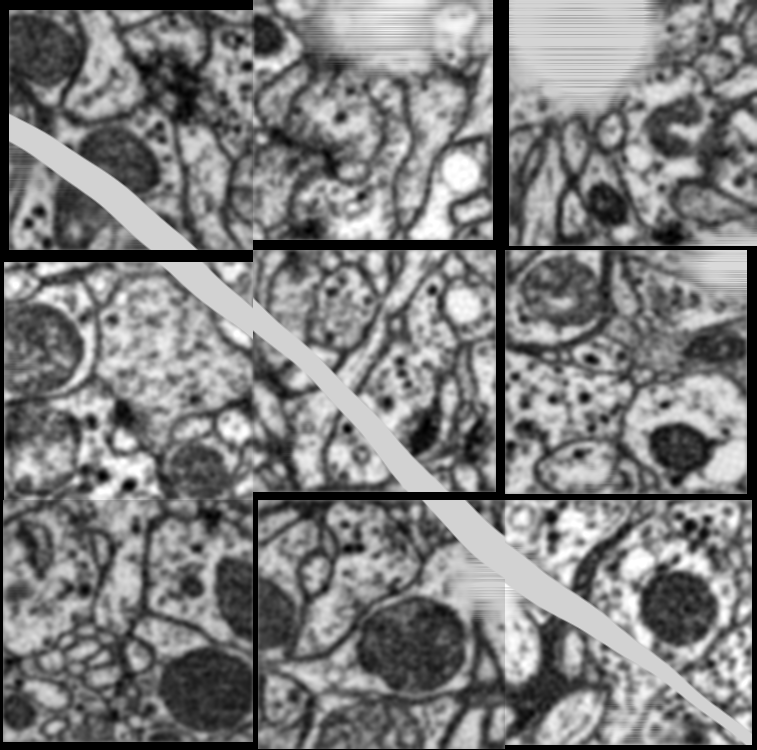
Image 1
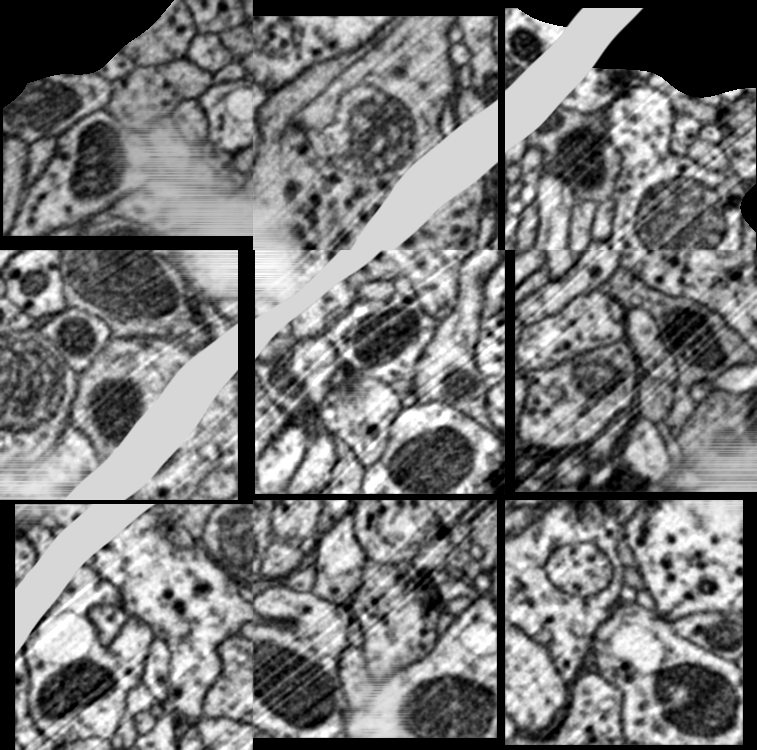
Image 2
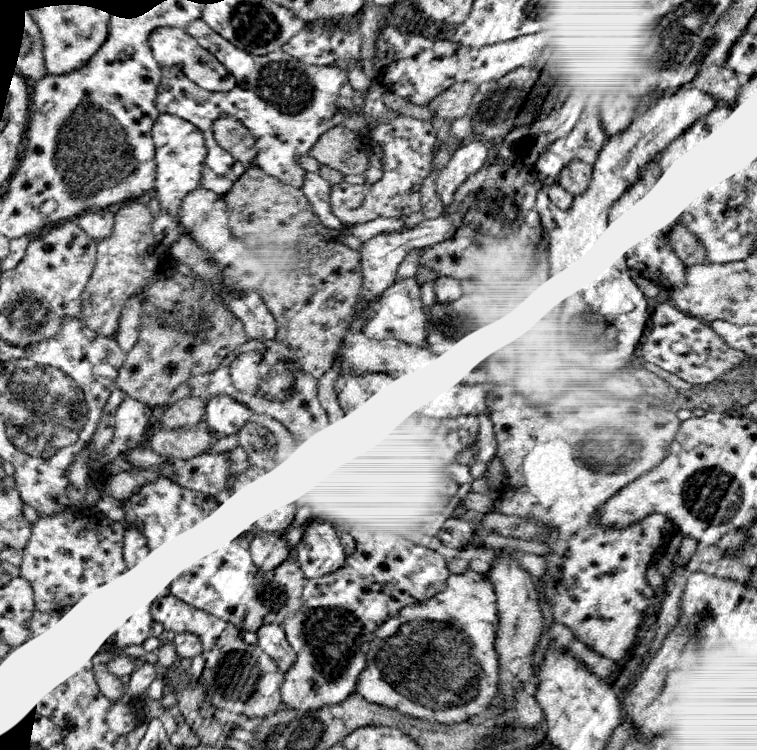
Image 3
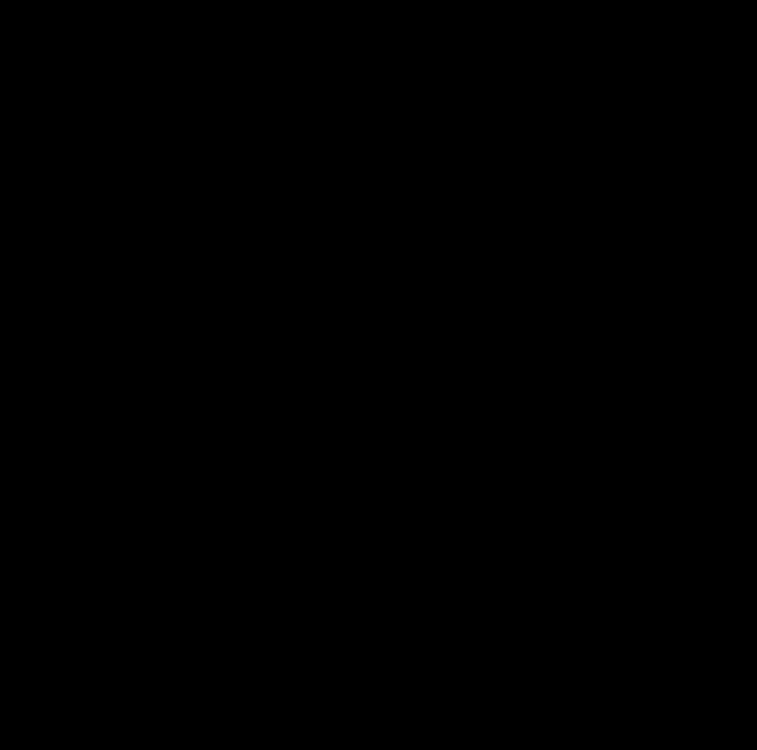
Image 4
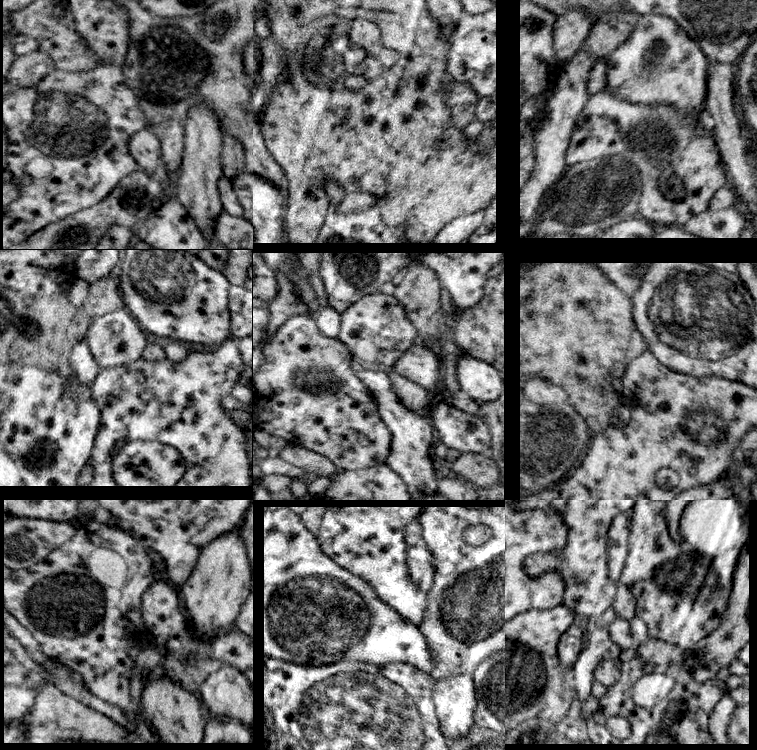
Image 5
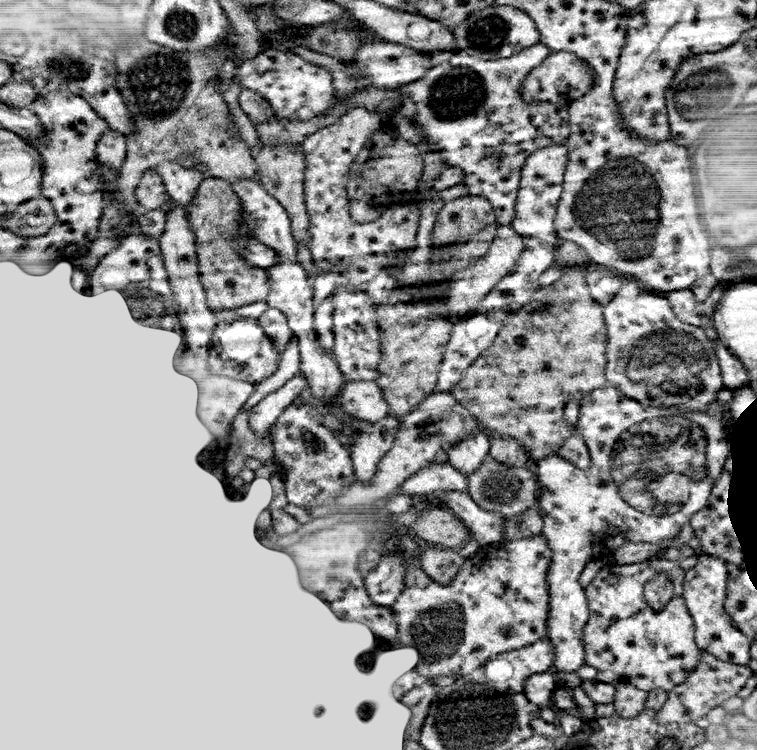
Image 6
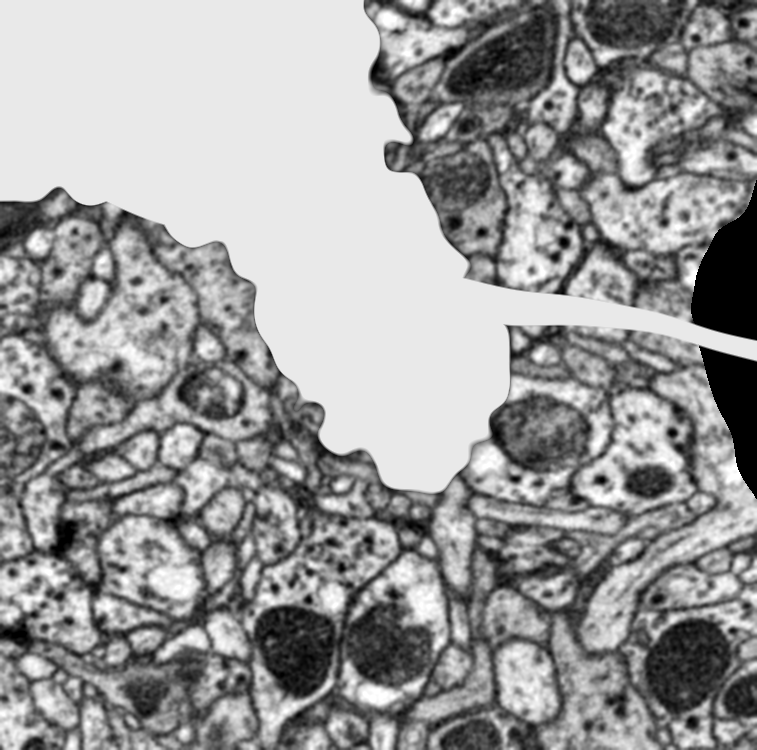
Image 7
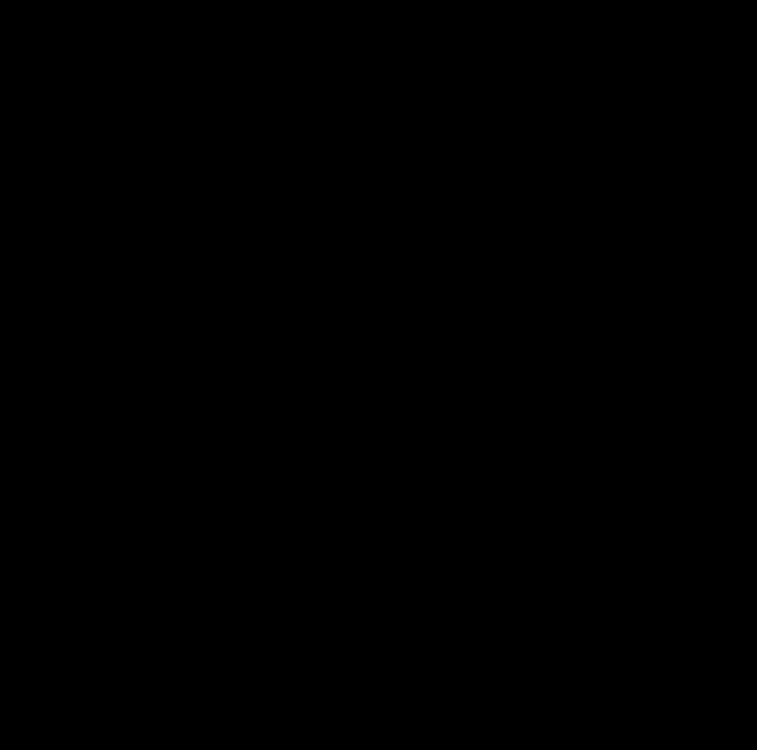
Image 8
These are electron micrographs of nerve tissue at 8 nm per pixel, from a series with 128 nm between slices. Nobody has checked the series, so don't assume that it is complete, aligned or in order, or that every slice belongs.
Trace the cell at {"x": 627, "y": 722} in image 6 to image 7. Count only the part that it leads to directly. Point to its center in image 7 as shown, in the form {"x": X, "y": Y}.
{"x": 0, "y": 693}

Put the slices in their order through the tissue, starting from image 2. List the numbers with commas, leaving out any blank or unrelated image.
2, 5, 1, 6, 3, 7

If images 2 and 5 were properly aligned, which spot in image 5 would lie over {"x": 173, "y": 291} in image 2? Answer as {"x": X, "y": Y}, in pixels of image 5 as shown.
{"x": 543, "y": 204}

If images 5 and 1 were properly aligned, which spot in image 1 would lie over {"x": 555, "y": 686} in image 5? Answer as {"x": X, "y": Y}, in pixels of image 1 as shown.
{"x": 152, "y": 696}

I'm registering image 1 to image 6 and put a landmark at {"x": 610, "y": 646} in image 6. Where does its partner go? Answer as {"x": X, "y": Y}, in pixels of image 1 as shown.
{"x": 73, "y": 610}

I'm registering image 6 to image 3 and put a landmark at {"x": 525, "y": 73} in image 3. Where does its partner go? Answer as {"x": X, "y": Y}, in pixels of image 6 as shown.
{"x": 196, "y": 97}

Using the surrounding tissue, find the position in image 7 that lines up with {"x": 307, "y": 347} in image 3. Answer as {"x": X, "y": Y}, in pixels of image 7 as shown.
{"x": 253, "y": 359}

